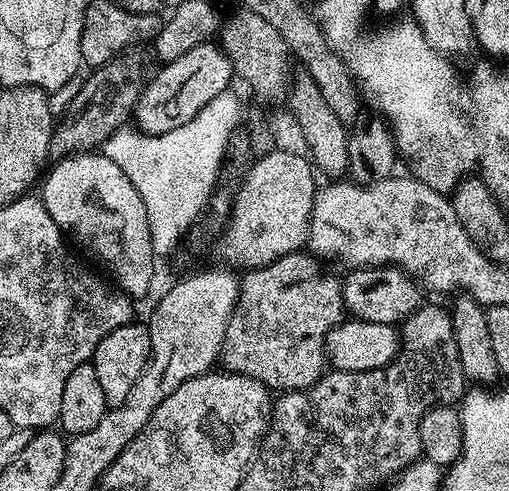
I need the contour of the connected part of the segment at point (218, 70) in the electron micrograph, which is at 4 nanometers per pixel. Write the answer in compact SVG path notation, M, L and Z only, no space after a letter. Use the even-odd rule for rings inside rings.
M211 41L203 42L200 46L190 48L178 60L165 62L159 67L156 75L147 79L140 99L136 102L134 111L134 126L141 134L161 134L174 132L174 128L182 128L198 112L214 100L214 96L225 93L234 79L232 62L219 45Z

